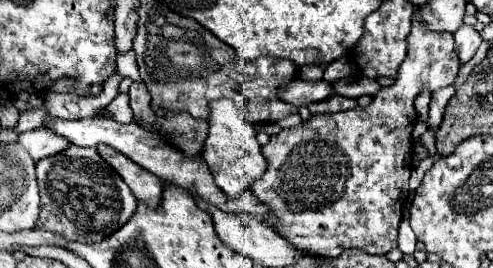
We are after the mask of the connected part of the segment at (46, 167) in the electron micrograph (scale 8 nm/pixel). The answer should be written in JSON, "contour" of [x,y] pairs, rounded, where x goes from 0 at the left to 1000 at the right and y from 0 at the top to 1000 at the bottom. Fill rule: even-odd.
{"contour":[[[142,541],[138,556],[73,608],[81,705],[77,854],[122,869],[142,899],[191,907],[239,862],[276,787],[276,735],[247,660],[187,549]]]}

